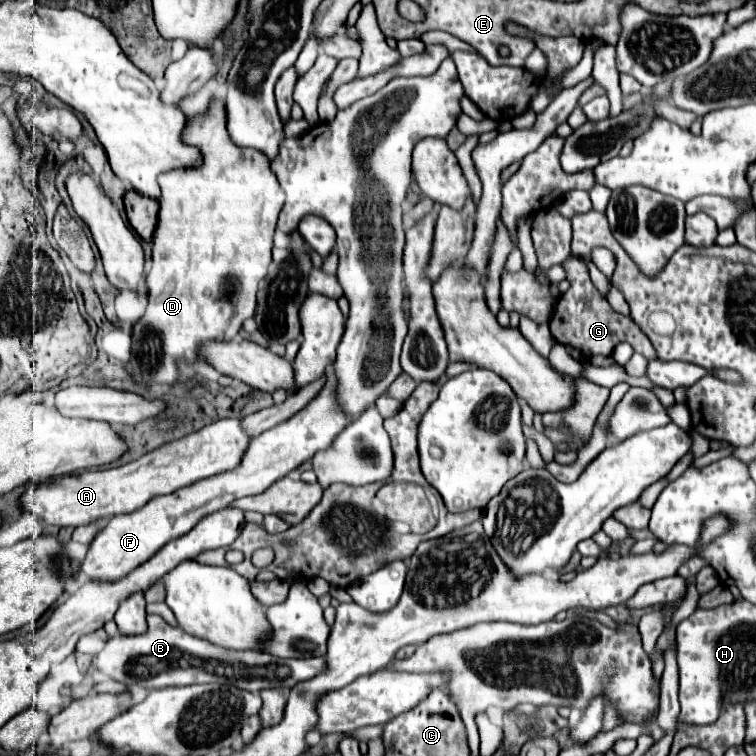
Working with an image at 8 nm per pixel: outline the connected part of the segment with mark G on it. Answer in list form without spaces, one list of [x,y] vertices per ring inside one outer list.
[[[572,255],[570,259],[566,259],[564,263],[566,271],[568,271],[568,281],[570,281],[570,289],[558,299],[554,313],[550,317],[550,331],[554,335],[554,339],[562,345],[570,345],[570,347],[578,347],[586,357],[590,355],[612,355],[614,347],[620,341],[628,341],[636,353],[642,353],[646,359],[654,359],[654,347],[650,343],[650,339],[646,337],[646,333],[634,323],[634,319],[630,315],[620,315],[616,313],[610,303],[604,299],[604,295],[594,287],[594,283],[590,281],[586,263]]]

